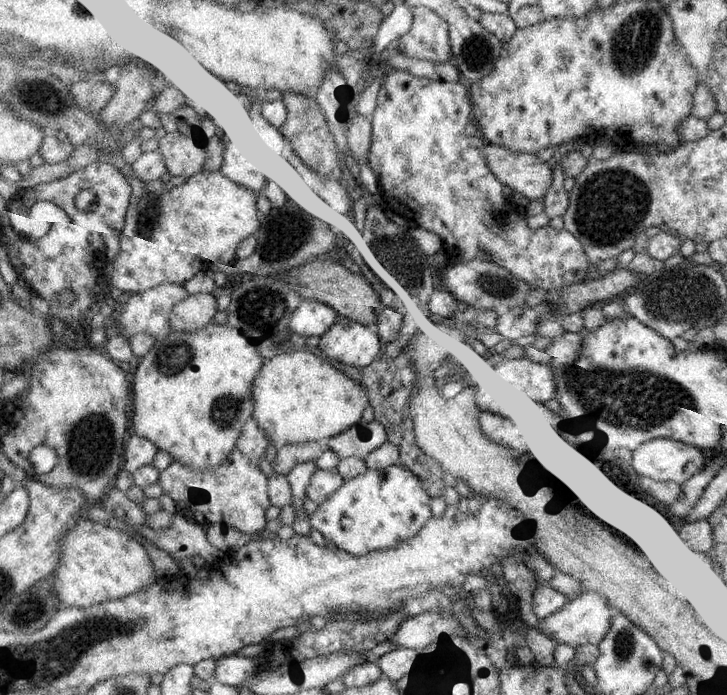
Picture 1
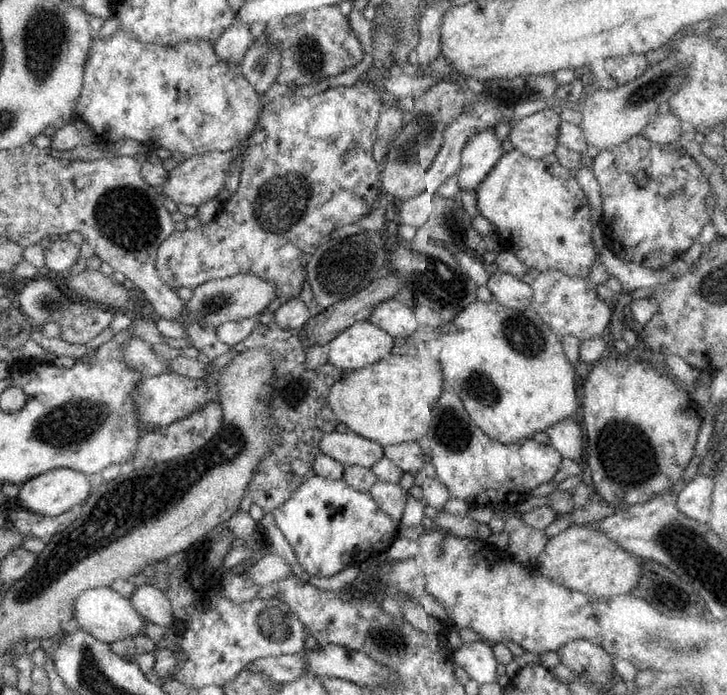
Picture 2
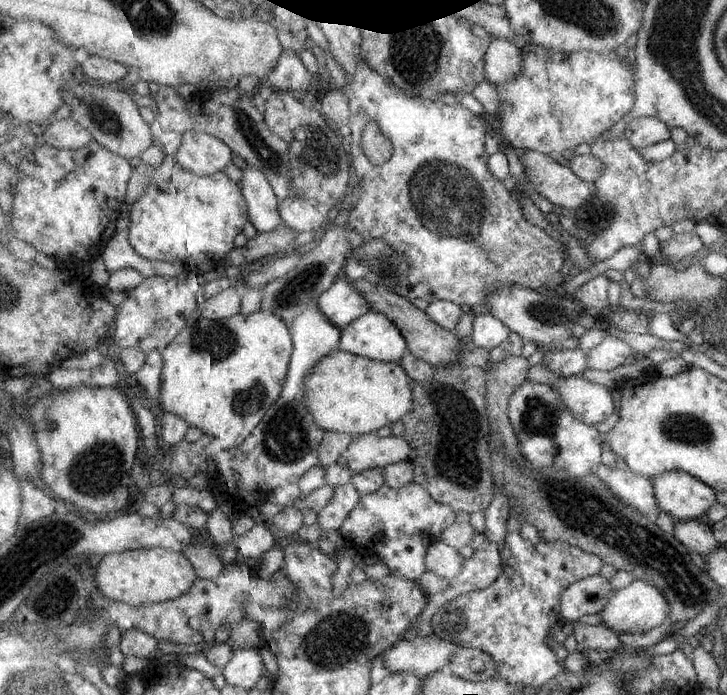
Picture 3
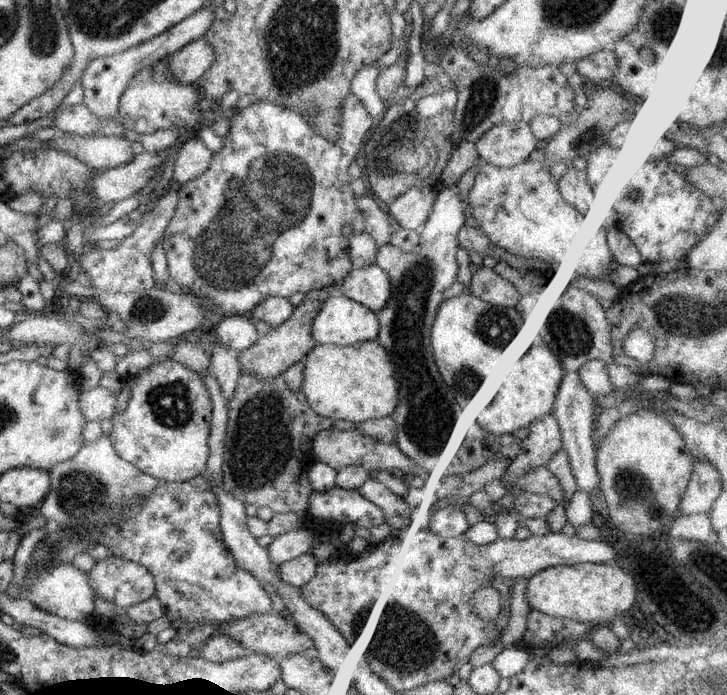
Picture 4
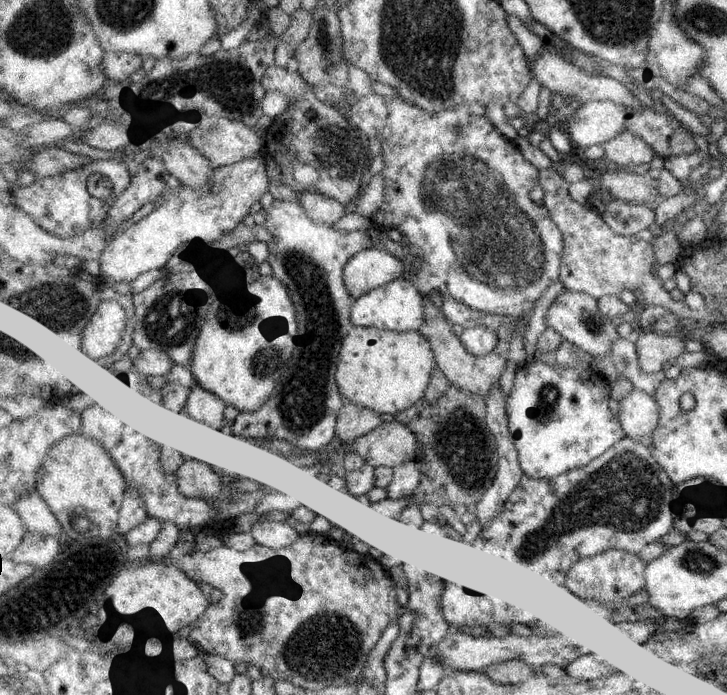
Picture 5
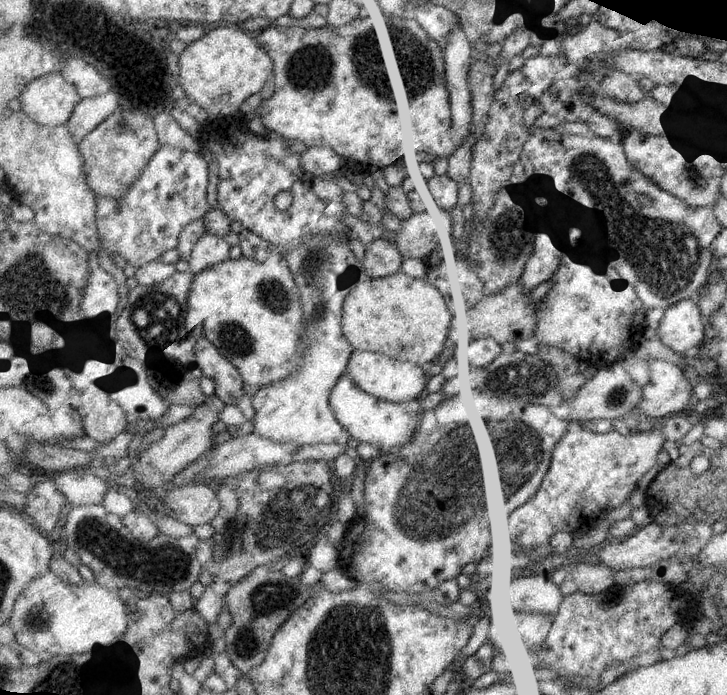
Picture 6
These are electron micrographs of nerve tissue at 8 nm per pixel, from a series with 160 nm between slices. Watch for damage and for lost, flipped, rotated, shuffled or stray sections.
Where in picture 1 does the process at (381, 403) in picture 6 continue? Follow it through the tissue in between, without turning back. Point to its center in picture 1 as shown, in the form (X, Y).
(310, 319)

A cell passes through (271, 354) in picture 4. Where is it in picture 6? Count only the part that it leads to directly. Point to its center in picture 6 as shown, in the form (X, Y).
(507, 316)

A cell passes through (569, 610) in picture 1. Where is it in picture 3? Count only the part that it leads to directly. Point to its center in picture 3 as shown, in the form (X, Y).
(633, 610)

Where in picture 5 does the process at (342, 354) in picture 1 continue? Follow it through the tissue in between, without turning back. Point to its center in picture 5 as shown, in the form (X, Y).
(398, 307)

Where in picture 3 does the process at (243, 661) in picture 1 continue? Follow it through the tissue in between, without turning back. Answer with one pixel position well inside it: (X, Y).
(245, 667)

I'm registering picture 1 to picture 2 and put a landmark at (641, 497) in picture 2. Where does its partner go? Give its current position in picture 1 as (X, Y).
(70, 508)

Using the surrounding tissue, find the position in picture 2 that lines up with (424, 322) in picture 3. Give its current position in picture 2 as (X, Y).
(304, 325)

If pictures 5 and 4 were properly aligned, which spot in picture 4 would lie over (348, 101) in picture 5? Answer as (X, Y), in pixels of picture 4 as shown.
(373, 106)

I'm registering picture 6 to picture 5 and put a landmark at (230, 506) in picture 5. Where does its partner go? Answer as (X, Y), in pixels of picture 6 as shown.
(263, 180)

